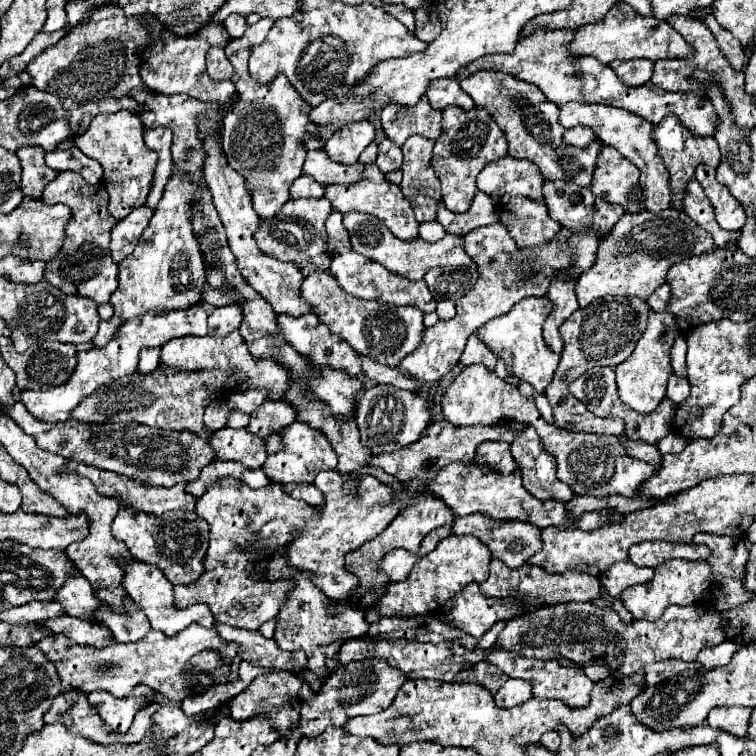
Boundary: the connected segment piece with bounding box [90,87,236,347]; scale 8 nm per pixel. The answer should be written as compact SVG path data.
M148 87L130 91L130 97L134 97L138 103L146 107L146 111L142 113L142 123L146 127L164 125L172 129L174 165L164 195L150 219L150 225L142 233L134 253L120 263L118 291L114 291L114 295L110 297L110 303L114 307L114 317L110 321L100 321L100 329L96 337L90 341L94 347L106 345L112 339L112 335L118 333L118 327L122 327L122 323L142 317L148 311L188 309L200 303L202 287L206 285L206 279L202 279L204 261L202 261L198 237L194 235L192 221L190 221L194 199L198 199L198 191L202 191L202 187L198 187L194 179L204 179L204 161L206 161L204 143L198 137L200 133L198 127L204 119L220 121L222 115L228 109L232 109L232 105L236 103L234 97L230 103L226 103L226 107L222 107L222 103L202 103L188 95L160 95L150 91Z

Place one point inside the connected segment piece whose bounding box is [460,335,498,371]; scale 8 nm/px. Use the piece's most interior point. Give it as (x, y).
(475, 351)

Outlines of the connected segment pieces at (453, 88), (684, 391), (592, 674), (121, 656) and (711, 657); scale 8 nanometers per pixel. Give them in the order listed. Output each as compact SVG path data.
M434 79L430 85L428 85L428 101L432 107L436 109L446 109L448 105L456 105L464 111L470 111L474 109L474 101L470 99L470 95L466 95L460 85L456 83L456 79Z
M670 375L668 379L668 389L666 389L666 395L674 401L674 403L680 403L688 397L690 393L690 383L686 377L680 377L680 375Z
M586 665L582 667L582 671L592 679L592 681L602 681L610 675L610 671L604 665Z
M190 625L186 627L182 633L174 635L174 637L168 637L164 635L162 631L150 631L144 639L140 641L134 641L134 643L112 643L110 647L104 647L104 649L96 649L96 647L82 647L78 643L74 643L72 639L66 639L64 635L48 635L44 637L42 641L38 641L38 647L44 651L44 655L56 665L56 671L58 671L58 677L62 679L62 685L70 685L74 689L80 689L80 691L86 691L86 693L92 693L96 689L104 689L108 693L112 693L114 697L126 697L136 685L148 685L152 687L156 693L164 695L166 699L174 701L174 703L180 703L184 701L186 697L190 695L198 695L202 691L206 691L212 683L214 683L214 677L200 671L200 673L194 673L194 675L186 675L184 671L184 665L188 663L188 659L204 649L216 649L222 657L224 657L224 663L228 663L232 657L236 657L238 653L238 645L236 643L230 643L230 641L222 641L216 633L216 629L204 629L200 625Z
M724 641L716 647L708 647L706 651L700 651L700 663L706 669L726 665L726 663L730 663L730 657L732 657L734 651L738 651L738 645L732 643L732 641Z

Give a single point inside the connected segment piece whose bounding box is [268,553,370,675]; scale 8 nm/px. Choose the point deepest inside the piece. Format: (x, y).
(303, 625)

